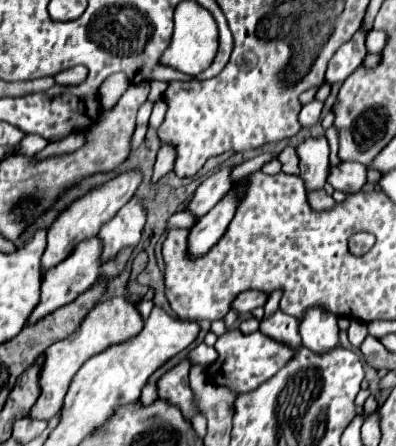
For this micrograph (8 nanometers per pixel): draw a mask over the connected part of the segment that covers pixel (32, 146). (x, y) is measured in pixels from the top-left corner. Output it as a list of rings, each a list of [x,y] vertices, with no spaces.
[[[28,135],[28,137],[22,139],[22,143],[16,147],[16,151],[22,153],[22,155],[36,155],[36,153],[40,153],[48,143],[50,143],[50,141],[44,141],[44,137],[40,137],[40,135]]]

